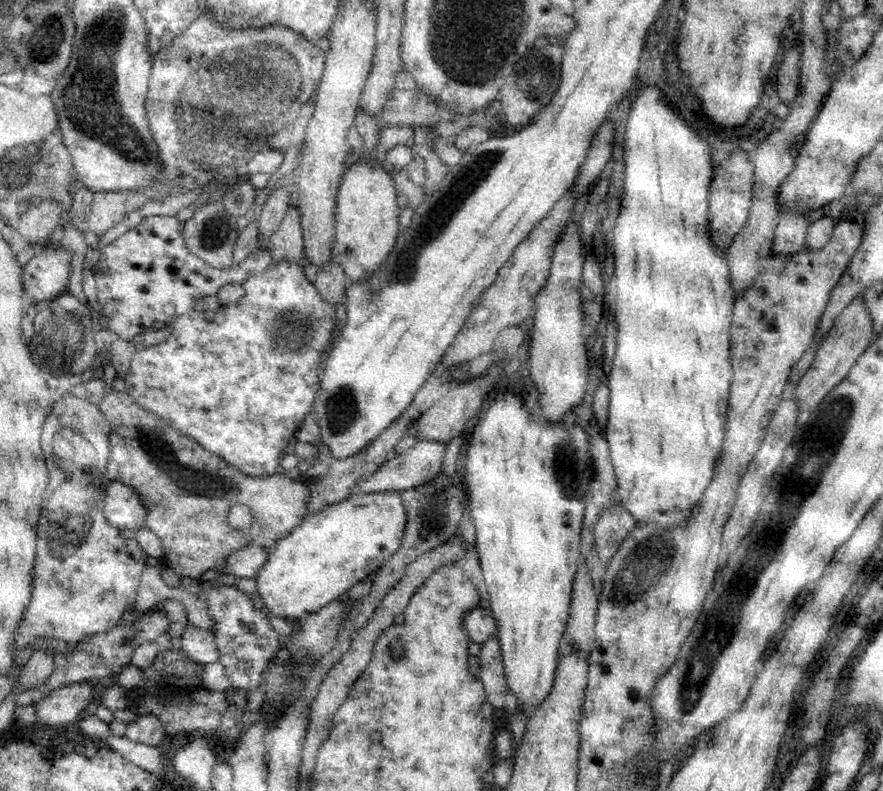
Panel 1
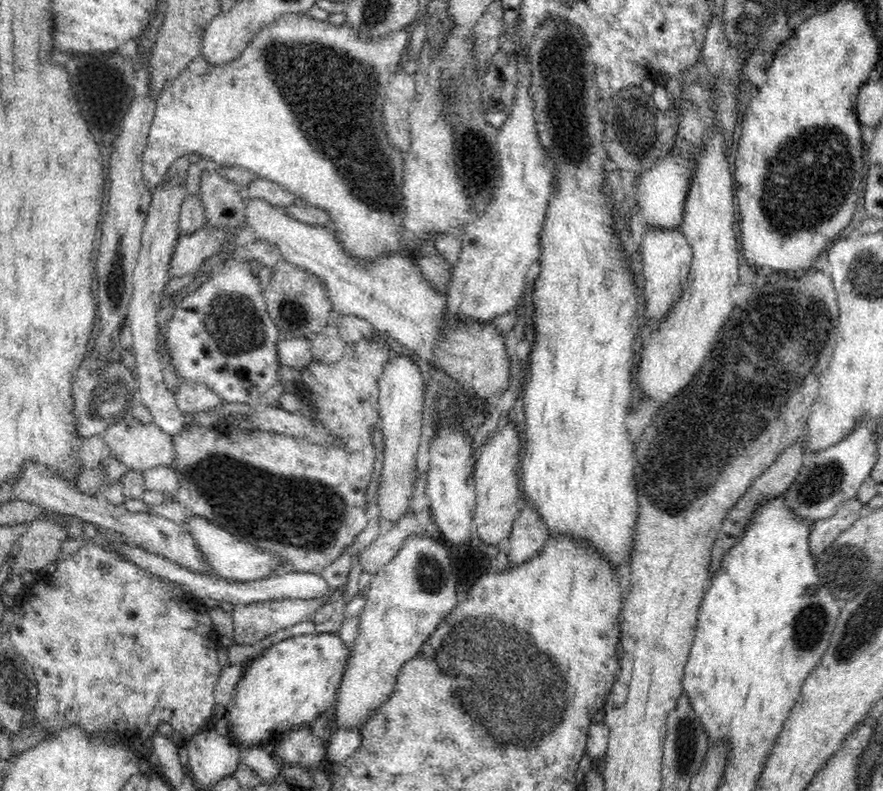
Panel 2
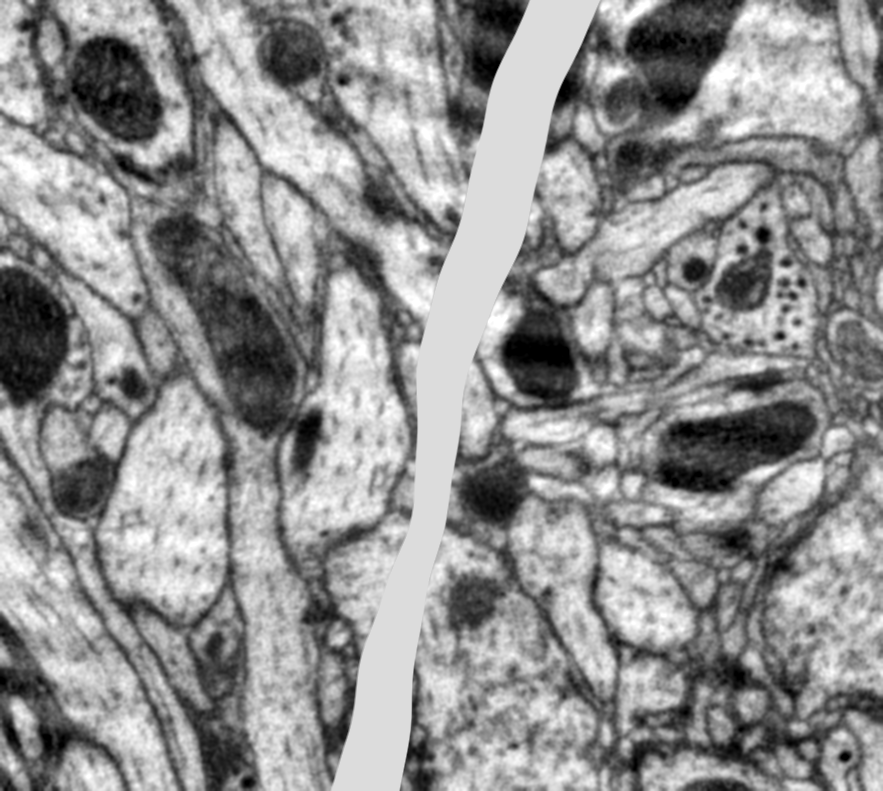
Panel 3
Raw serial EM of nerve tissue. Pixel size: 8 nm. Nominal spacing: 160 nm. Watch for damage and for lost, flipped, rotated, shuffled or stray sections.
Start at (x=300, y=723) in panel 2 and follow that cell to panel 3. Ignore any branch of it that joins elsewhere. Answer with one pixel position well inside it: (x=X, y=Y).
(x=645, y=610)

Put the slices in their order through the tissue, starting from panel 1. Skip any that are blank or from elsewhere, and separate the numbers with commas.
1, 3, 2

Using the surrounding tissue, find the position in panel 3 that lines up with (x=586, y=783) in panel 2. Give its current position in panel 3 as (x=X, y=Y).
(x=334, y=685)

